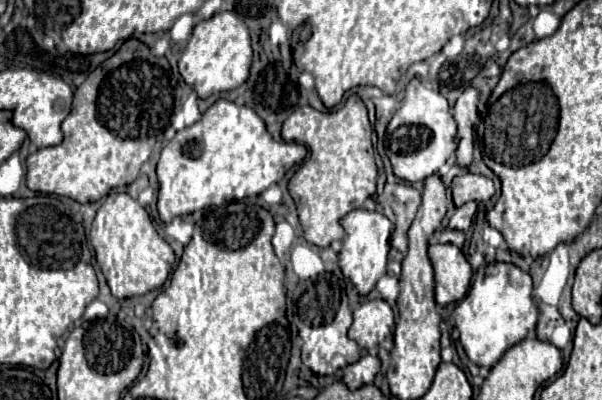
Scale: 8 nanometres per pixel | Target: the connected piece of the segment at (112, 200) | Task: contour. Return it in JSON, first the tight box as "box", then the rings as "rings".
{"box":[91,192,175,300],"rings":[[[111,192],[97,210],[91,226],[91,244],[111,294],[119,300],[161,288],[175,262],[173,248],[157,234],[145,208],[125,192]]]}

